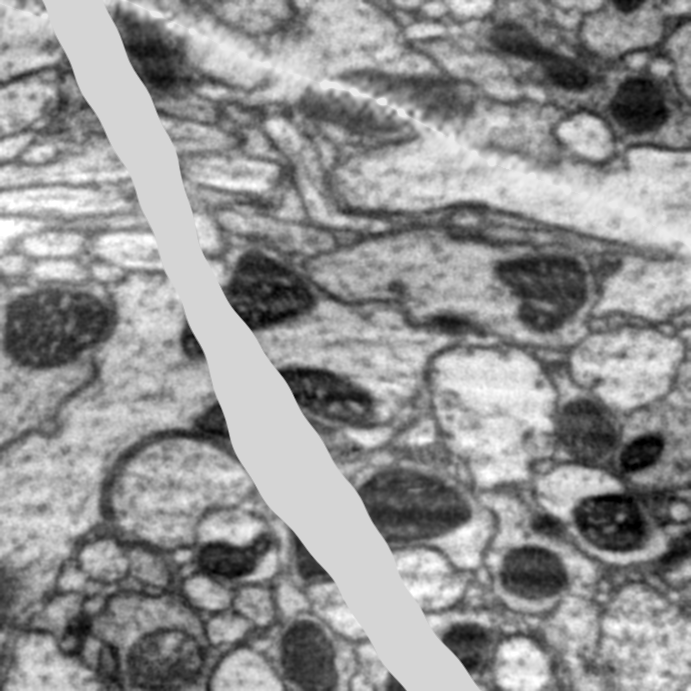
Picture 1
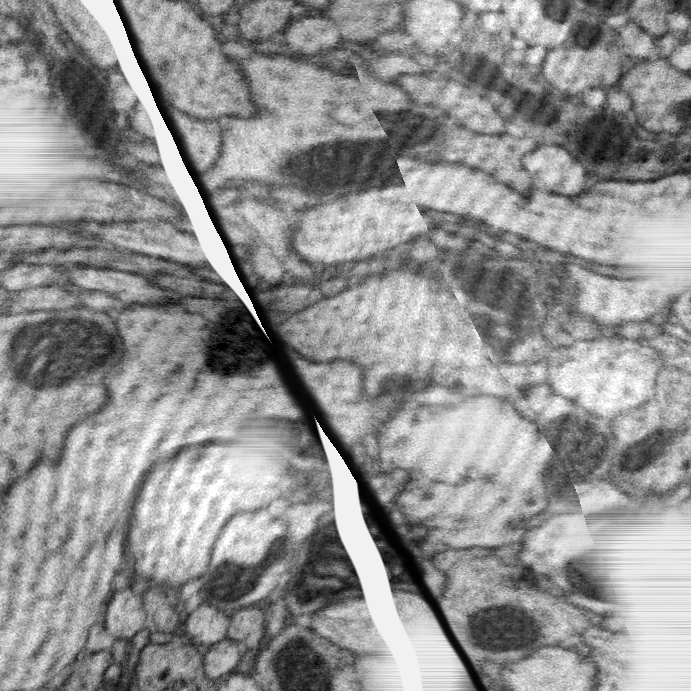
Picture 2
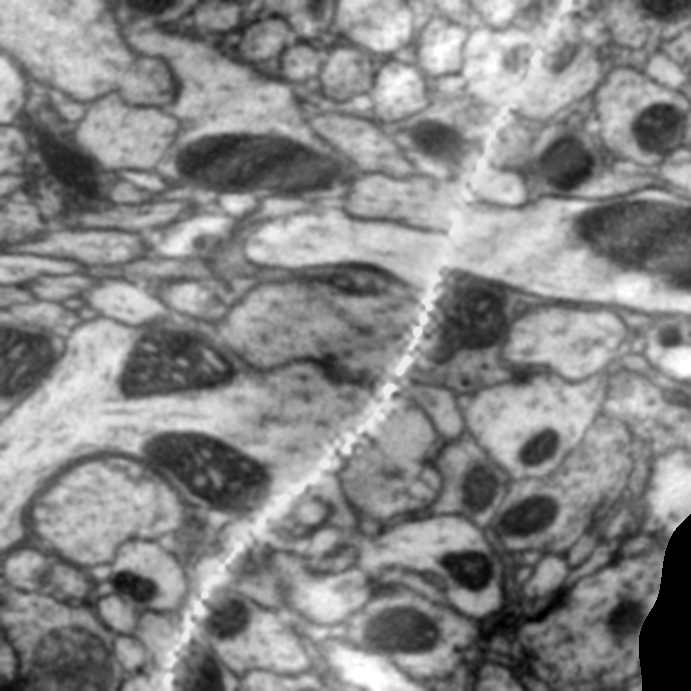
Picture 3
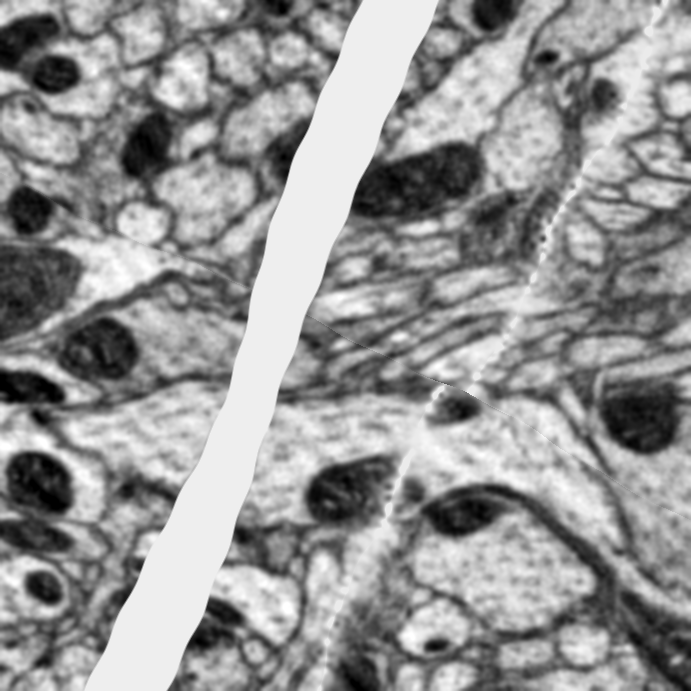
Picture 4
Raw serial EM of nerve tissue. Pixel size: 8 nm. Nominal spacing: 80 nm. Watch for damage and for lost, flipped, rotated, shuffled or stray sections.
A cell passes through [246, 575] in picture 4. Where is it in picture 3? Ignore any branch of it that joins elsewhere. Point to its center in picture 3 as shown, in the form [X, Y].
[476, 584]

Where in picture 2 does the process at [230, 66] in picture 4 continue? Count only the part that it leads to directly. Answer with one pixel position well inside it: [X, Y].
[366, 10]

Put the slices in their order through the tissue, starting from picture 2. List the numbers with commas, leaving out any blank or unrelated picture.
2, 1, 3, 4

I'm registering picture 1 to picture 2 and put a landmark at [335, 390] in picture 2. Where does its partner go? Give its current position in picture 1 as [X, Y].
[371, 329]

